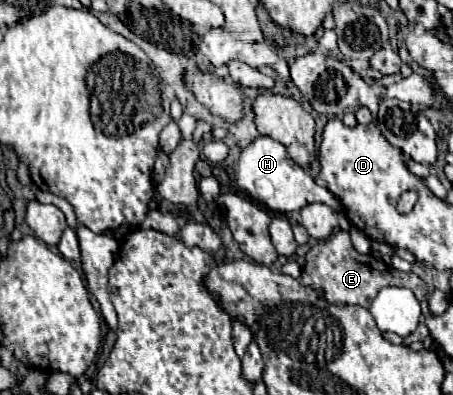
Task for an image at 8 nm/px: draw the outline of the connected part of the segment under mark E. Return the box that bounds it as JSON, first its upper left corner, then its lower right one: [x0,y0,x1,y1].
[301,230,427,308]

